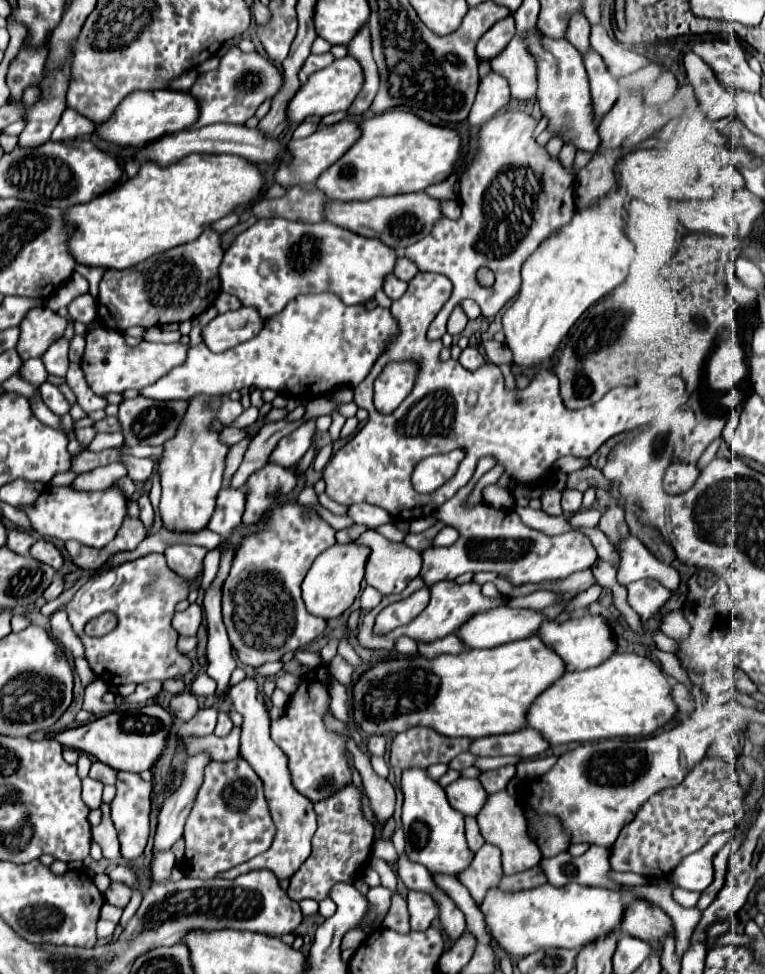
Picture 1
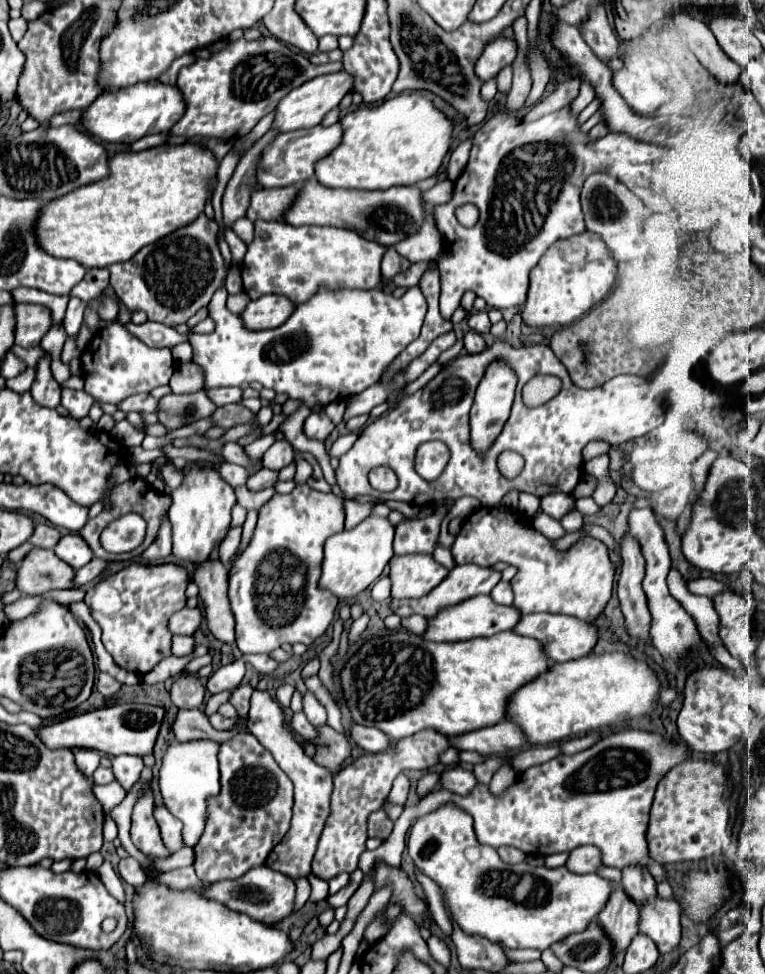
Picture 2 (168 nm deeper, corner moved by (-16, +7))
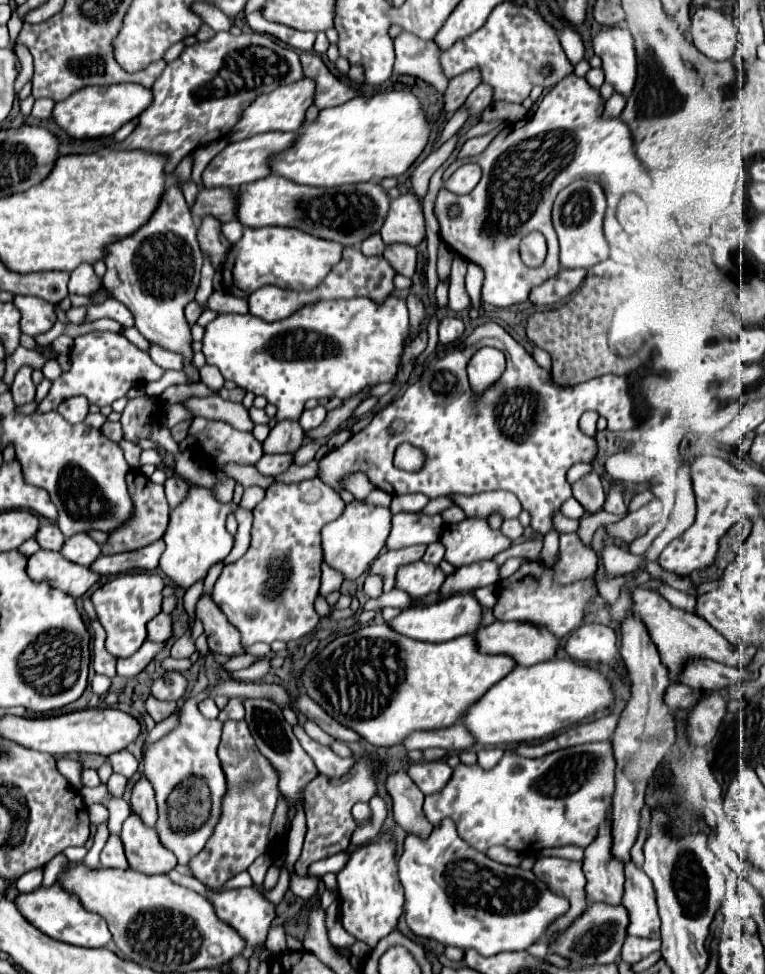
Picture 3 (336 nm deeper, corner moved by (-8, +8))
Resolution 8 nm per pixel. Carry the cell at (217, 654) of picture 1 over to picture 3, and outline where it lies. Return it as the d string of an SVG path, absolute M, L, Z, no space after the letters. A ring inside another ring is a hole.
M264 454L254 466L262 476L272 476L276 478L278 474L282 474L288 466L292 464L292 456L290 454Z

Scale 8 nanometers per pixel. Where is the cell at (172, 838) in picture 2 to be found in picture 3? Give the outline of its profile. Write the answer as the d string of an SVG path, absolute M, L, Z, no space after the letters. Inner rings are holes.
M142 778L134 784L132 788L132 810L142 818L142 822L150 828L156 826L158 820L158 808L156 808L156 800L154 800L154 790L152 784Z

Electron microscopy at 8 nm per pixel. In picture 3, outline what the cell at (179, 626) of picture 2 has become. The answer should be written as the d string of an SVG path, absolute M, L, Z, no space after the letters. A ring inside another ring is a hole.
M160 612L156 618L152 618L152 622L148 622L148 640L166 642L172 638L172 634L174 634L174 622L170 614Z

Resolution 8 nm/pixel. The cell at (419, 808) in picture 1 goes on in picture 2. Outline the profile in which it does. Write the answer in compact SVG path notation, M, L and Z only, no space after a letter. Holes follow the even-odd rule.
M444 805L440 811L420 817L408 833L408 853L420 873L430 877L442 891L444 907L452 919L464 933L484 937L496 945L504 945L508 949L538 949L544 951L552 943L568 937L570 933L582 931L590 921L598 919L604 903L612 893L610 881L598 877L596 873L576 875L570 873L566 867L532 867L528 863L508 865L504 863L496 849L488 845L480 845L474 835L472 817L464 813L456 805ZM478 849L478 857L470 859L470 851Z

